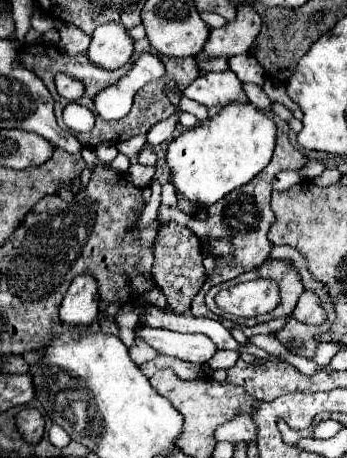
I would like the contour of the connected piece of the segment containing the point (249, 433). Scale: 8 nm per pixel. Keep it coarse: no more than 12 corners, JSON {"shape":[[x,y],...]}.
{"shape":[[248,414],[218,427],[218,442],[256,442],[257,429]]}

